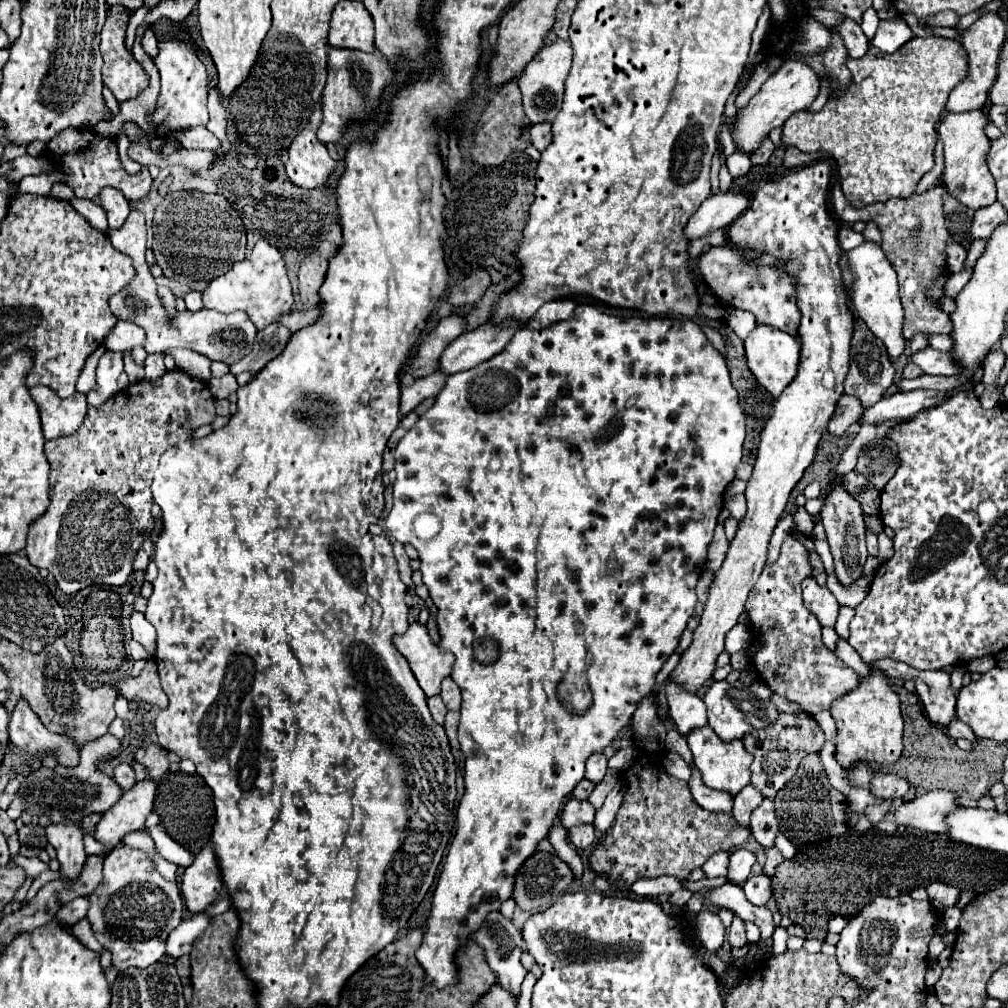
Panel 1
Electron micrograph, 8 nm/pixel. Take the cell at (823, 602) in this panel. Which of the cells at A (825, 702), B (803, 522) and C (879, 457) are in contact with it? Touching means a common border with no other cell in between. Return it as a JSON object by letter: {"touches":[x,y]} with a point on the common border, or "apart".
{"A":{"touches":[805,605]},"B":"apart","C":"apart"}

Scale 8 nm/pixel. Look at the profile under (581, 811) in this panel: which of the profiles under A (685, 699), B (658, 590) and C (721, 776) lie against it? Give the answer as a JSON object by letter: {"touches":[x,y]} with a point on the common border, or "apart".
{"A":"apart","B":{"touches":[561,809]},"C":"apart"}

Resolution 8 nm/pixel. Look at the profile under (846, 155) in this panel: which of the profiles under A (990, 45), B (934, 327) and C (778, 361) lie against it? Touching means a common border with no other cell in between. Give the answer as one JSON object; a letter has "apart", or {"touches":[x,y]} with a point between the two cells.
{"A":{"touches":[961,79]},"B":{"touches":[865,205]},"C":"apart"}

